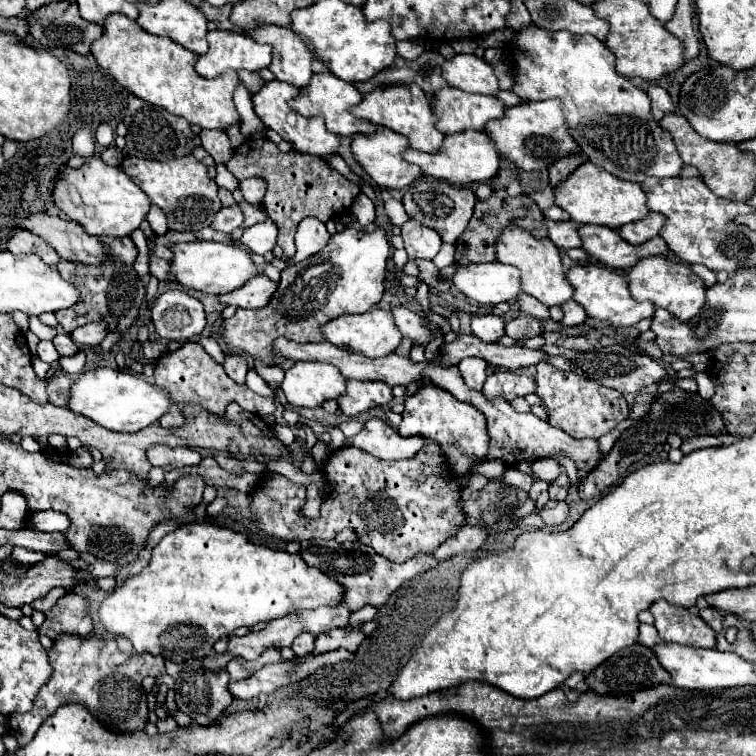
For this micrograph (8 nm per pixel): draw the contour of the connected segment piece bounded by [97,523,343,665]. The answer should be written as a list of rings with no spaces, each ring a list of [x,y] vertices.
[[[193,523],[193,525],[185,525],[185,527],[179,527],[175,531],[171,531],[169,535],[165,535],[159,545],[153,549],[153,555],[151,555],[151,561],[143,567],[141,573],[135,573],[135,575],[129,575],[123,583],[115,585],[111,589],[111,593],[103,599],[101,607],[99,607],[99,621],[101,625],[105,627],[105,631],[109,631],[111,635],[115,637],[127,637],[135,651],[137,653],[151,653],[151,655],[163,655],[165,661],[173,661],[177,665],[183,665],[187,661],[193,661],[193,659],[201,659],[201,657],[207,657],[213,653],[213,643],[221,637],[227,637],[231,635],[237,627],[253,627],[257,625],[259,621],[273,621],[273,619],[279,619],[279,617],[285,617],[293,611],[299,611],[299,609],[317,609],[319,605],[335,605],[335,603],[341,603],[343,599],[343,589],[341,585],[335,581],[335,579],[329,579],[327,575],[323,575],[321,571],[317,571],[315,567],[309,567],[299,555],[289,555],[287,551],[273,551],[273,549],[267,549],[267,547],[261,547],[261,545],[253,545],[243,533],[235,533],[231,529],[225,529],[225,527],[219,527],[219,525],[213,525],[213,523]]]

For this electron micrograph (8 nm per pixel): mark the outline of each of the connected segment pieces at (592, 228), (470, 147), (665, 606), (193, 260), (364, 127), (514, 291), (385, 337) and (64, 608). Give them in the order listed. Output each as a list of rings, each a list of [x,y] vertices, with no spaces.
[[[579,225],[577,227],[583,249],[601,265],[609,269],[621,269],[629,271],[635,267],[639,259],[651,257],[651,255],[667,255],[669,247],[661,237],[649,239],[641,245],[631,245],[621,235],[617,235],[617,229],[605,227],[605,225]]]
[[[463,131],[459,135],[447,135],[443,143],[443,151],[437,155],[421,153],[409,149],[405,153],[405,159],[409,163],[415,163],[423,169],[425,175],[433,175],[437,179],[445,179],[453,185],[467,185],[467,183],[477,183],[477,181],[489,181],[499,173],[499,155],[495,149],[495,143],[485,131]]]
[[[663,599],[649,609],[655,617],[655,627],[663,643],[677,643],[689,647],[715,647],[715,631],[691,609],[673,607]]]
[[[217,241],[175,243],[173,253],[175,253],[171,261],[173,279],[189,289],[197,289],[209,295],[235,291],[237,287],[245,285],[249,279],[259,275],[257,265],[251,259],[251,253],[247,253],[239,245],[227,245],[227,243],[217,243]]]
[[[315,73],[309,87],[301,89],[301,95],[295,99],[295,103],[291,103],[301,115],[317,115],[317,117],[323,117],[325,125],[327,125],[327,131],[329,133],[335,133],[335,135],[357,135],[357,133],[363,133],[363,135],[371,135],[373,131],[377,131],[377,125],[365,121],[365,119],[359,119],[351,113],[351,107],[357,105],[359,101],[363,99],[363,93],[349,81],[341,81],[337,79],[333,73]]]
[[[499,261],[495,263],[479,263],[479,265],[457,265],[457,273],[453,277],[453,283],[459,291],[463,291],[467,297],[475,299],[481,305],[497,305],[497,303],[517,303],[521,295],[521,273],[513,265],[503,265]]]
[[[371,309],[361,315],[341,315],[323,327],[323,335],[329,343],[351,349],[365,357],[391,355],[391,353],[395,353],[395,349],[399,347],[399,343],[403,339],[399,327],[393,323],[393,313],[385,311],[385,309]]]
[[[67,593],[61,597],[51,611],[47,611],[47,617],[41,627],[37,627],[39,635],[47,635],[51,639],[57,639],[59,635],[77,635],[87,637],[93,631],[93,623],[89,619],[87,599],[77,593]]]

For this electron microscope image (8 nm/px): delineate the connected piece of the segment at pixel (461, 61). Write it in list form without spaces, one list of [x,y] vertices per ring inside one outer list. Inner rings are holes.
[[[455,55],[443,63],[443,77],[449,85],[481,95],[497,95],[499,79],[493,73],[493,67],[475,55]]]

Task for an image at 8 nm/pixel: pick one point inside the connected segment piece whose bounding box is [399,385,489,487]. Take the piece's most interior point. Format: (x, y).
(459, 429)

